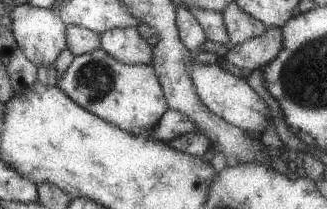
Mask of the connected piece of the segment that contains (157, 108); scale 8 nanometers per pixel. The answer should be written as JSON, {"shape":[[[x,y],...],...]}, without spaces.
{"shape":[[[100,49],[75,56],[74,61],[60,79],[58,88],[62,89],[62,92],[66,93],[66,96],[79,107],[134,136],[150,136],[160,119],[169,111],[157,74],[150,64],[127,65]]]}

